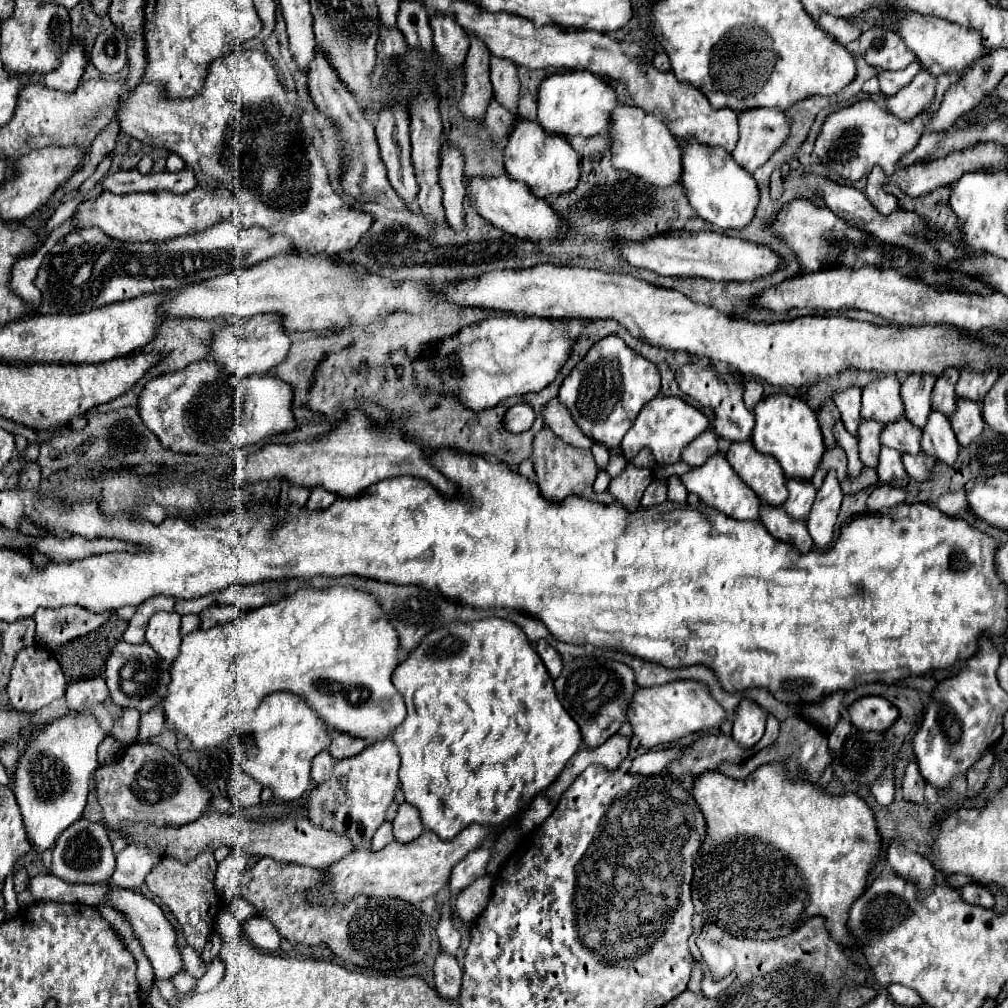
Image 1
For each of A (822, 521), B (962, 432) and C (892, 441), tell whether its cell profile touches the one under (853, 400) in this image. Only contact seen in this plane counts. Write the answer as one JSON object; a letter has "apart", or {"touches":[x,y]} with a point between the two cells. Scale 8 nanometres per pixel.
{"A":"apart","B":"apart","C":"apart"}

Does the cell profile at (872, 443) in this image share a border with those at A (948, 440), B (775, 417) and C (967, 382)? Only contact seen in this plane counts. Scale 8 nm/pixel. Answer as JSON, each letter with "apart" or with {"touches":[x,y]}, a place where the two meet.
{"A":"apart","B":"apart","C":"apart"}

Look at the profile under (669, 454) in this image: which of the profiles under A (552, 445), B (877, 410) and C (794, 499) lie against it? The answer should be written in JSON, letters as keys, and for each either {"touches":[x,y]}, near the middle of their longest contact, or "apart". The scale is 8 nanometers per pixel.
{"A":"apart","B":"apart","C":"apart"}

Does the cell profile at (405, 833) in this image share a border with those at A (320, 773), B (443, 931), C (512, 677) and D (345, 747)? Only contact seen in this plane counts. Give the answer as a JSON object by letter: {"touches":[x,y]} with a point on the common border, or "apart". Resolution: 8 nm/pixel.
{"A":"apart","B":"apart","C":{"touches":[418,811]},"D":"apart"}

